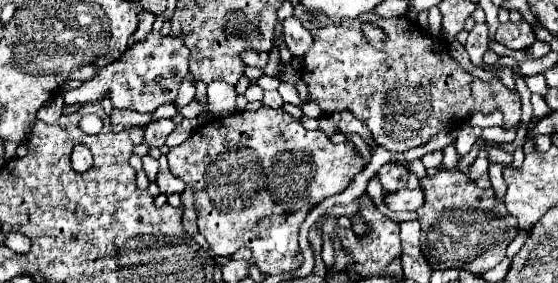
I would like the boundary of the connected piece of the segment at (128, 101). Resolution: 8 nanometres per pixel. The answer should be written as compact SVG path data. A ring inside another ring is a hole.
M150 33L140 45L132 45L122 53L120 59L100 69L90 81L82 87L64 93L64 103L90 103L102 97L110 97L116 109L130 109L138 113L150 113L158 105L172 103L178 95L178 87L188 73L188 47L174 37L164 37L160 33Z

